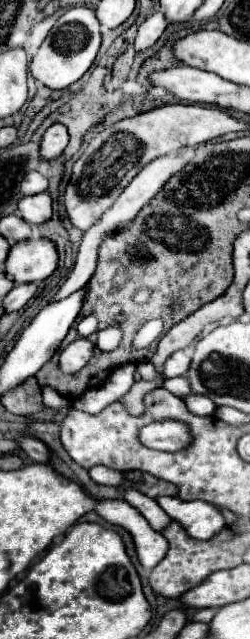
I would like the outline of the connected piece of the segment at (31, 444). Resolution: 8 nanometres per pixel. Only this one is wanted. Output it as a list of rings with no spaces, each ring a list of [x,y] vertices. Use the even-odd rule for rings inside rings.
[[[20,438],[18,444],[30,456],[32,462],[50,464],[50,450],[48,450],[48,446],[44,442],[40,442],[36,438]]]

